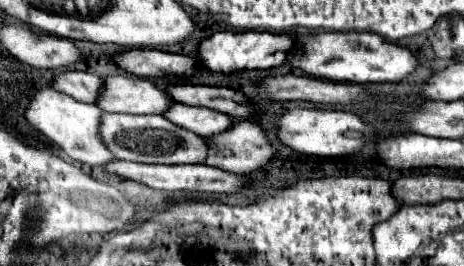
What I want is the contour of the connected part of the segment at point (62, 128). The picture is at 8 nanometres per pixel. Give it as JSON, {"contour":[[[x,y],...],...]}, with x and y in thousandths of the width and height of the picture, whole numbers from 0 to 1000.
{"contour":[[[86,331],[52,414],[52,444],[73,489],[108,519],[116,541],[125,541],[155,602],[190,617],[190,624],[216,624],[246,602],[246,586],[228,571],[228,549],[220,541],[220,526],[211,526],[216,436],[220,421],[211,421],[203,391],[168,383],[134,346],[121,346],[116,331]]]}

